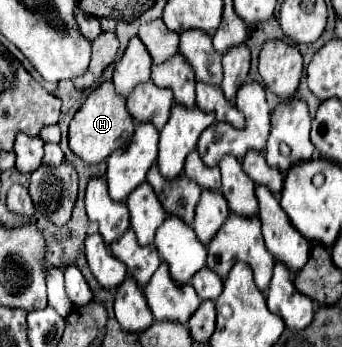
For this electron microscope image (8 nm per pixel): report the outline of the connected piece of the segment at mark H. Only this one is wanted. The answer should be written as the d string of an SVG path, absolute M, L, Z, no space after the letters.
M103 82L95 88L83 106L77 110L69 124L69 148L75 156L79 156L87 166L99 164L109 158L115 150L125 148L135 132L135 122L125 112L125 100L115 94L113 82Z

